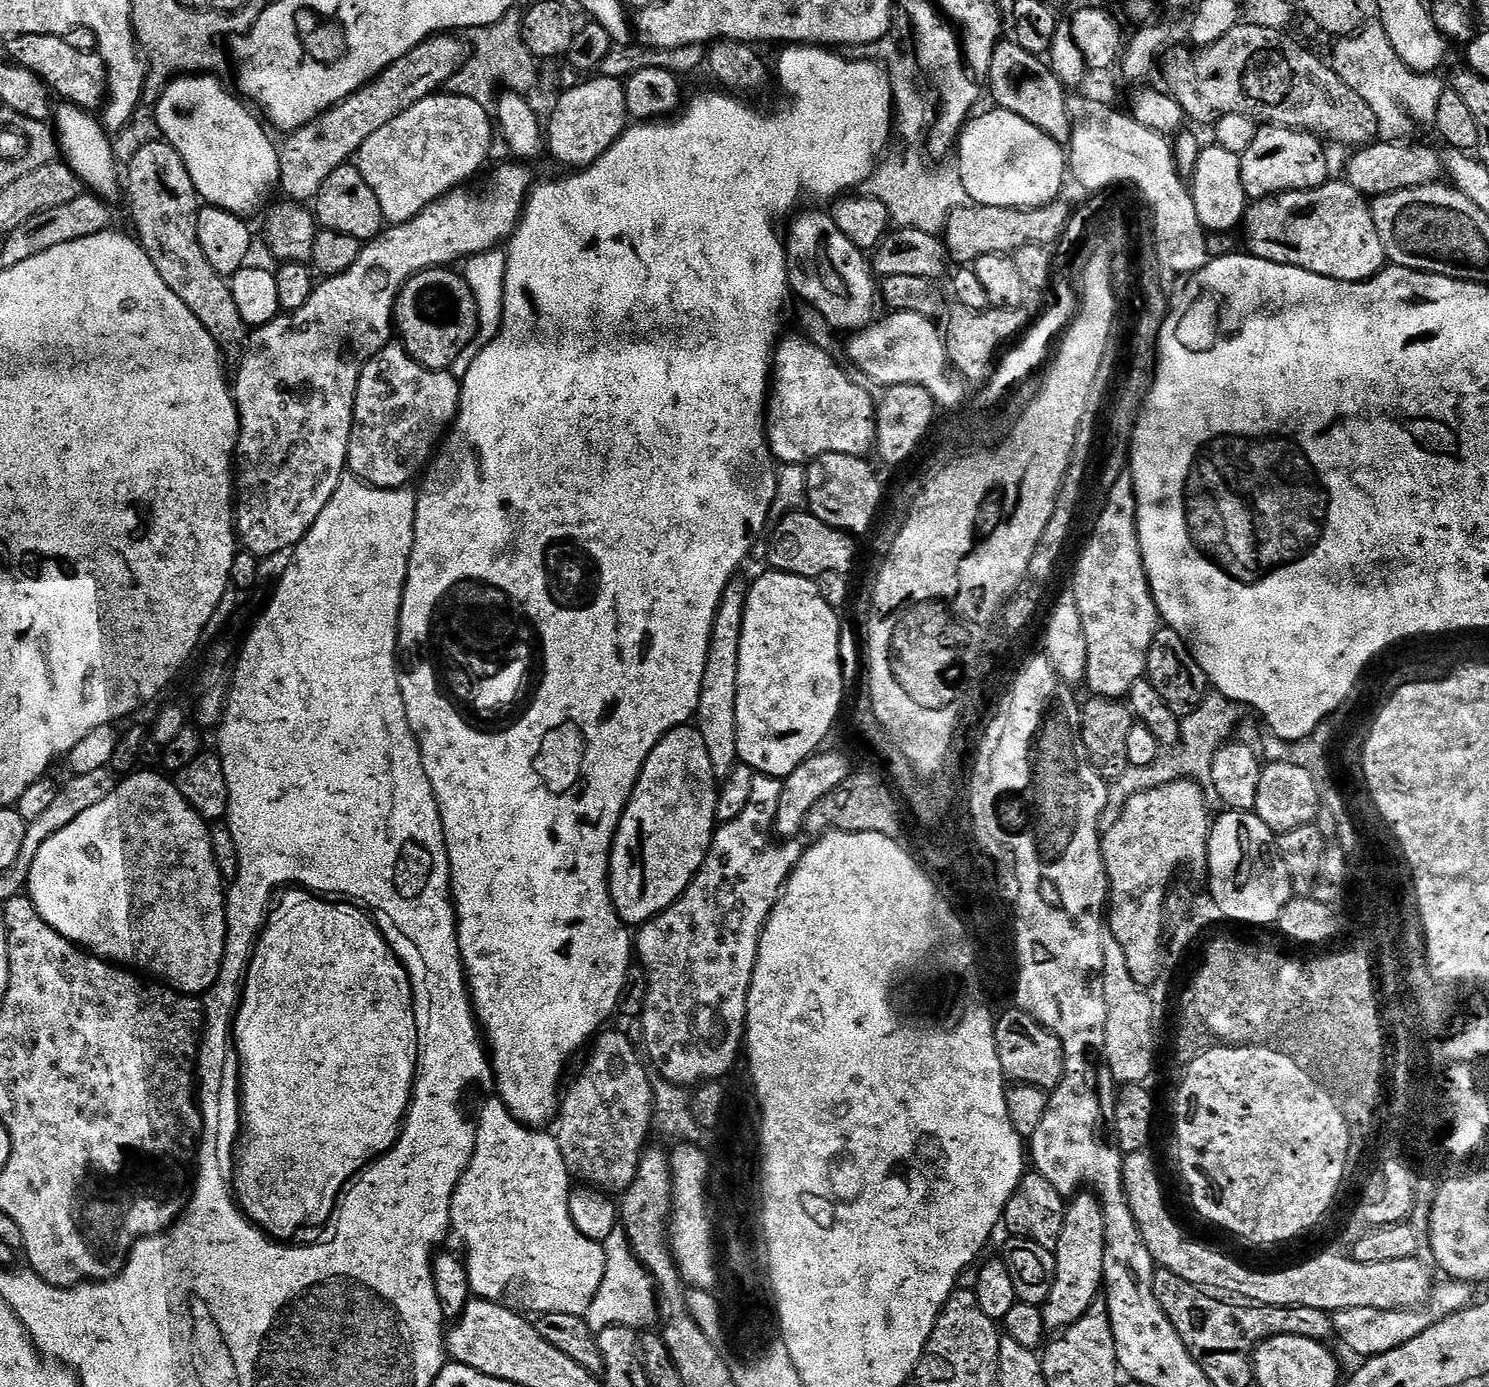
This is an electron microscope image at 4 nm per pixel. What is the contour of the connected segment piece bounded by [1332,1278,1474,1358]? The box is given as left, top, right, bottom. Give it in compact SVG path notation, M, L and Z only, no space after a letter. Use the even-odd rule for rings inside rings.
M1444 1278L1433 1287L1430 1297L1430 1309L1433 1316L1424 1312L1428 1310L1413 1310L1411 1308L1401 1308L1400 1310L1374 1310L1373 1308L1359 1308L1358 1310L1342 1310L1332 1316L1332 1327L1335 1335L1340 1336L1340 1340L1352 1352L1357 1352L1360 1358L1367 1358L1394 1350L1395 1347L1402 1346L1403 1343L1410 1342L1412 1338L1417 1338L1424 1330L1434 1323L1434 1317L1441 1318L1454 1315L1462 1311L1473 1303L1471 1283L1463 1280L1453 1280Z

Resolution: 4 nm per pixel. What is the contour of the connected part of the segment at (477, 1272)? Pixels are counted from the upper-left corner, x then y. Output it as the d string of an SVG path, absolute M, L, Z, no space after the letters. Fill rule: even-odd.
M492 1098L481 1106L480 1120L475 1121L475 1126L474 1154L460 1175L450 1206L451 1231L460 1235L468 1251L466 1263L472 1296L497 1302L505 1298L509 1301L520 1300L519 1307L525 1313L584 1316L586 1310L590 1310L590 1302L594 1302L594 1294L598 1294L598 1286L602 1286L602 1274L606 1274L606 1254L603 1243L591 1241L580 1234L571 1220L568 1196L574 1184L555 1135L515 1120L499 1098Z

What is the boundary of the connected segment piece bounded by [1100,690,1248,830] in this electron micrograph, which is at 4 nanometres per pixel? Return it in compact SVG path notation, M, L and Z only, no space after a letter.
M1212 690L1204 697L1199 707L1192 714L1181 719L1179 744L1169 747L1161 752L1154 762L1146 767L1134 767L1129 765L1128 769L1113 781L1108 791L1108 804L1100 816L1101 829L1107 830L1121 817L1126 800L1136 792L1144 789L1156 789L1160 785L1168 784L1170 781L1191 778L1202 786L1212 783L1213 762L1221 745L1227 743L1236 726L1248 715L1247 705L1236 703L1226 698L1221 692Z

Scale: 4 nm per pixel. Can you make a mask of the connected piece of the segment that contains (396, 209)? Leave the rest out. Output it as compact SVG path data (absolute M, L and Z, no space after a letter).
M435 94L422 98L366 138L358 151L358 167L377 196L385 221L405 224L426 206L467 185L464 183L488 160L492 132L494 136L489 109L467 96Z

